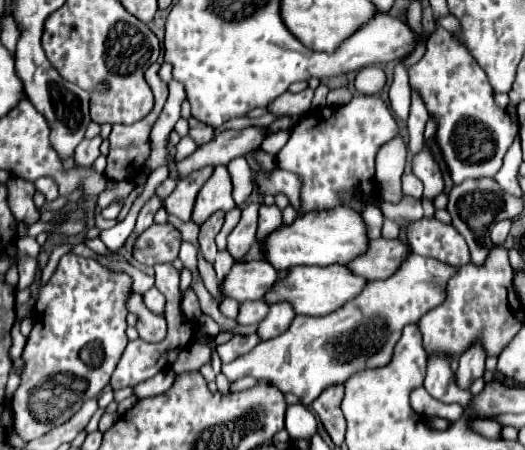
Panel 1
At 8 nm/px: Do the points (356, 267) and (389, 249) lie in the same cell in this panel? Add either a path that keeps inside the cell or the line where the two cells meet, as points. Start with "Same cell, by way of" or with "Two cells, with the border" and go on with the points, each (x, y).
Same cell, by way of (372, 255)

